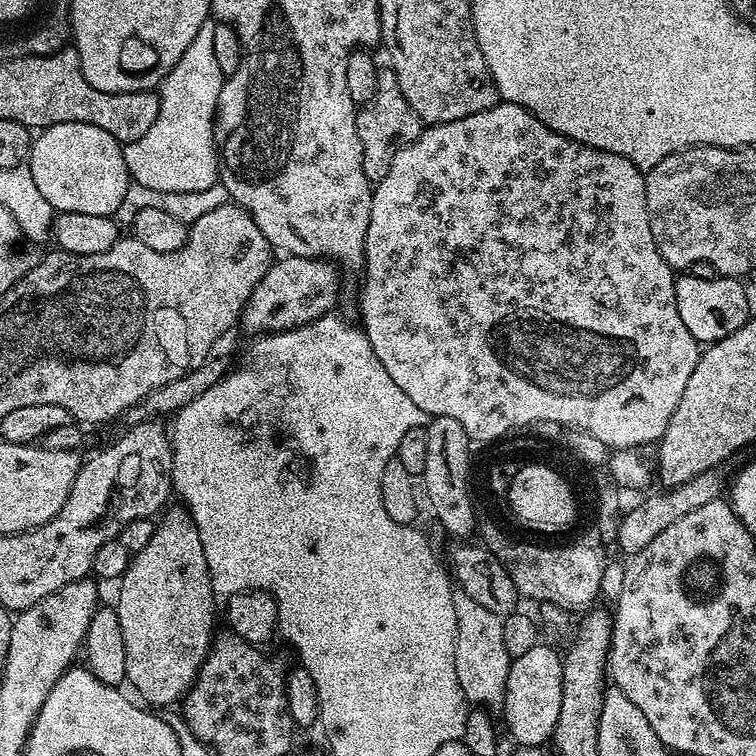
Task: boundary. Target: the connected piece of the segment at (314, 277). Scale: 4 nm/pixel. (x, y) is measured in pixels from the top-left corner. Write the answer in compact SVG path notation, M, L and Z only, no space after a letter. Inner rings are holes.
M290 255L280 259L268 267L262 282L258 282L244 307L242 325L251 334L285 332L291 328L306 326L335 309L332 307L336 304L340 280L336 277L338 268L333 261Z

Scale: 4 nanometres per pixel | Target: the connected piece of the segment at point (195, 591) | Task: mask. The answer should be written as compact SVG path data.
M172 507L163 509L162 515L155 521L156 529L154 534L150 534L150 542L146 542L142 550L135 552L132 561L120 575L120 597L114 601L118 622L122 625L122 642L126 646L127 683L136 687L137 694L141 696L139 699L145 705L157 709L164 708L175 700L176 703L183 701L184 695L196 683L196 675L200 672L202 662L208 657L213 635L218 628L218 596L212 590L210 570L206 566L206 550L202 550L198 526L194 526L187 507Z

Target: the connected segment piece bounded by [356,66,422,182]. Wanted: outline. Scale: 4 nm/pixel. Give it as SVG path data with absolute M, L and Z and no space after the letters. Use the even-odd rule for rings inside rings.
M391 66L380 68L378 74L378 91L369 104L363 105L356 113L358 138L364 147L364 173L366 178L379 182L390 174L390 162L394 162L394 154L410 142L420 137L422 122L414 110L410 110L410 102L402 94L398 86L398 78Z

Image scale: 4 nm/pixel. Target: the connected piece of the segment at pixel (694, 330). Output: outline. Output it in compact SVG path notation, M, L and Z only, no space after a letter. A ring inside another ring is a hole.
M680 274L676 276L676 301L678 302L678 314L682 323L690 334L701 346L707 346L726 338L726 334L734 334L748 321L750 309L748 309L748 292L744 289L745 281L734 276L716 275L714 278L694 278L691 274Z

